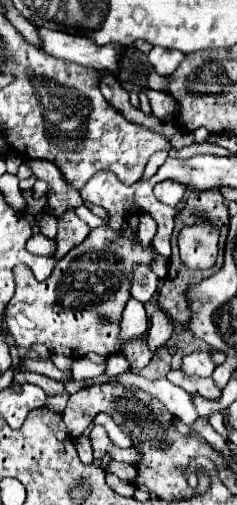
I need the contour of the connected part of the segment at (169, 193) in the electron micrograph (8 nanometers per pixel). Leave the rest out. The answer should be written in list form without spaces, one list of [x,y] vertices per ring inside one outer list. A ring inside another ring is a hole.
[[[163,180],[163,182],[155,184],[153,192],[155,192],[157,200],[161,200],[163,204],[169,204],[169,206],[177,206],[185,196],[185,188],[173,180]]]

